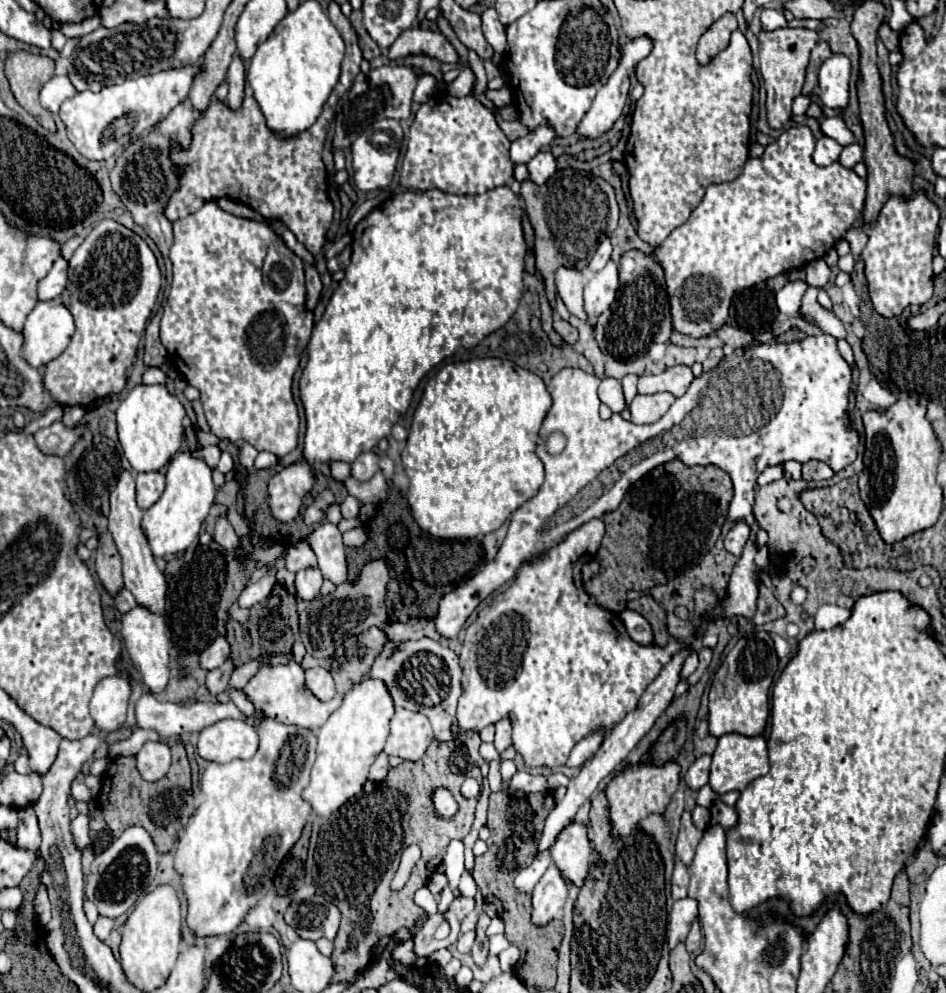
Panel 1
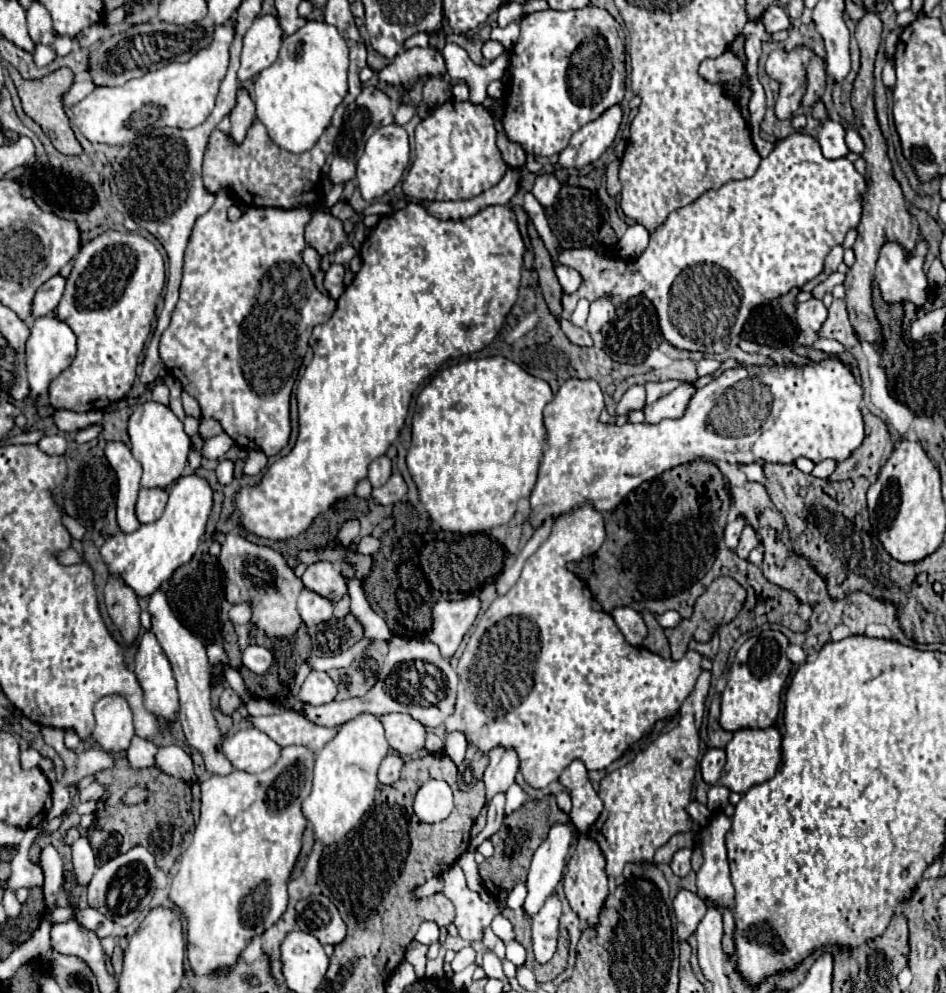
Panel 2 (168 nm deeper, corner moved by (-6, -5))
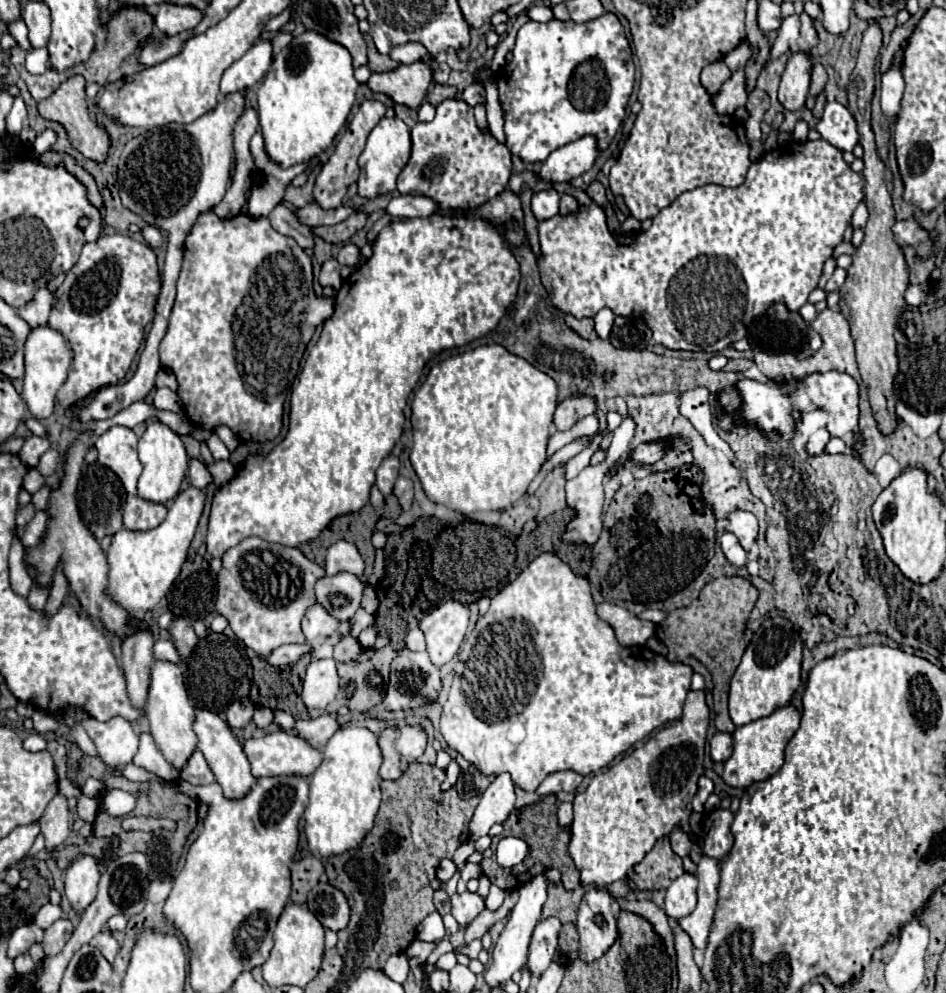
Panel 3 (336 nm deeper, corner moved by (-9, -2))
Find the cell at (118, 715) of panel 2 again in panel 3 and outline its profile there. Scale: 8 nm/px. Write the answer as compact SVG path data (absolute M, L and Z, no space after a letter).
M114 716L108 722L92 722L92 718L80 722L98 748L100 760L106 766L120 766L132 762L138 750L138 734L126 718Z

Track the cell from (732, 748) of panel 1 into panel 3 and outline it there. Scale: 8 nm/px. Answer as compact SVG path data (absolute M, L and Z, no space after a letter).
M792 706L778 708L774 714L754 720L750 724L744 724L734 730L734 752L728 762L724 762L724 774L722 780L728 786L734 788L748 788L754 782L768 780L772 774L776 774L784 764L784 750L792 736L796 734L800 726L800 714Z

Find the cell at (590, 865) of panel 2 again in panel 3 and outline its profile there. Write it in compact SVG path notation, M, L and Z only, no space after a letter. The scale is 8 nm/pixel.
M588 888L578 906L576 926L580 934L580 958L586 962L600 958L618 936L614 898L602 888Z

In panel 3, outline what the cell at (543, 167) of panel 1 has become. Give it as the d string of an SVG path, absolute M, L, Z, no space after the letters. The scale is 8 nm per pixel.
M554 188L540 190L532 198L532 212L538 220L548 220L558 214L558 202L560 202L560 194Z

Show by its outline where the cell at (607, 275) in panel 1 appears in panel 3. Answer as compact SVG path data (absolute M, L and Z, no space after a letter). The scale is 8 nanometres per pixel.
M602 308L596 316L594 316L594 326L596 326L596 334L600 338L608 338L610 328L614 324L614 312L608 308Z

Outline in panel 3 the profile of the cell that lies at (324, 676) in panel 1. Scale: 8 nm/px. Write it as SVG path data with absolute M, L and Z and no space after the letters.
M312 660L306 670L302 690L302 700L306 708L324 710L336 698L338 690L340 684L334 660Z

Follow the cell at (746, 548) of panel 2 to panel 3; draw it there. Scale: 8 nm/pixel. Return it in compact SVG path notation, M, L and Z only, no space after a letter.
M736 510L736 512L730 514L730 524L726 526L726 530L736 534L738 540L740 540L740 546L746 552L750 552L752 544L756 544L756 536L758 536L758 520L750 512Z

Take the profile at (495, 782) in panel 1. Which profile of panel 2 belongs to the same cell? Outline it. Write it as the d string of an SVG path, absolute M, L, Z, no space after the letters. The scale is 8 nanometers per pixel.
M499 793L489 803L489 809L487 809L487 825L485 825L485 829L477 837L471 839L471 843L469 843L471 849L477 849L485 839L491 839L499 831L499 827L503 823L503 807L505 807L505 795Z

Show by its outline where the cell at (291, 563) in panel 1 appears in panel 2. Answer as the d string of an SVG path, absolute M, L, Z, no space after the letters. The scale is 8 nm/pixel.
M319 561L319 563L309 565L301 579L309 591L315 591L317 595L329 599L331 603L337 603L341 597L347 595L345 577L329 561Z

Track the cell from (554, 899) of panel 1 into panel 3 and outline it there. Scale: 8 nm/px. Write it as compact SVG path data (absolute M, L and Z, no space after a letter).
M550 916L536 924L532 942L530 942L530 954L528 954L528 968L534 976L540 976L552 962L554 952L558 948L558 932L560 932L560 920Z

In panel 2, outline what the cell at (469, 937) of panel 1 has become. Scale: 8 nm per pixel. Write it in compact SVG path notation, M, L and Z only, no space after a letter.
M469 945L469 947L461 949L461 951L455 955L455 959L451 961L451 967L453 967L455 973L459 973L459 971L463 971L467 965L471 965L473 961L475 961L475 949Z

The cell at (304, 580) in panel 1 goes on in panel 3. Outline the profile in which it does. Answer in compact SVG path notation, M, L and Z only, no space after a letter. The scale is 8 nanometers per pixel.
M318 602L314 606L310 606L302 618L302 630L308 642L312 642L314 638L326 638L330 634L334 634L338 630L340 622L336 618L332 618L328 614L328 610L324 610L324 606L320 606Z

